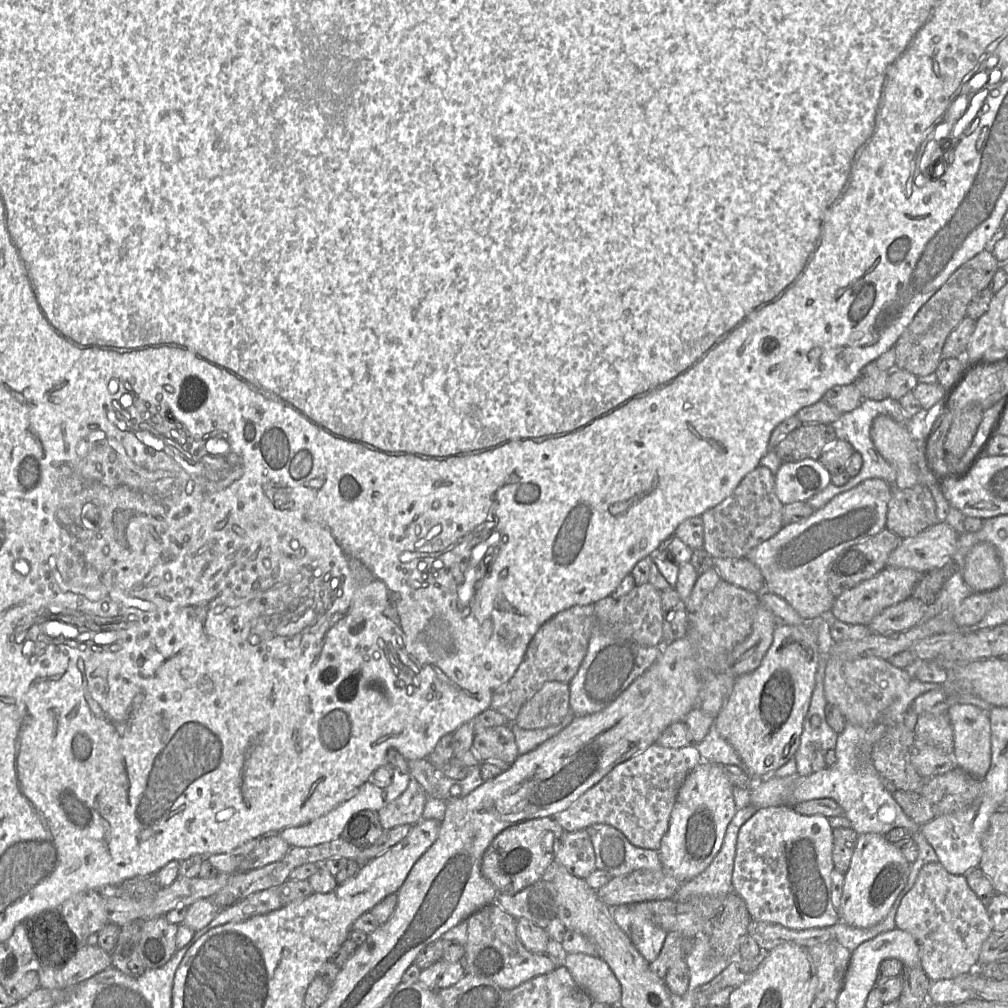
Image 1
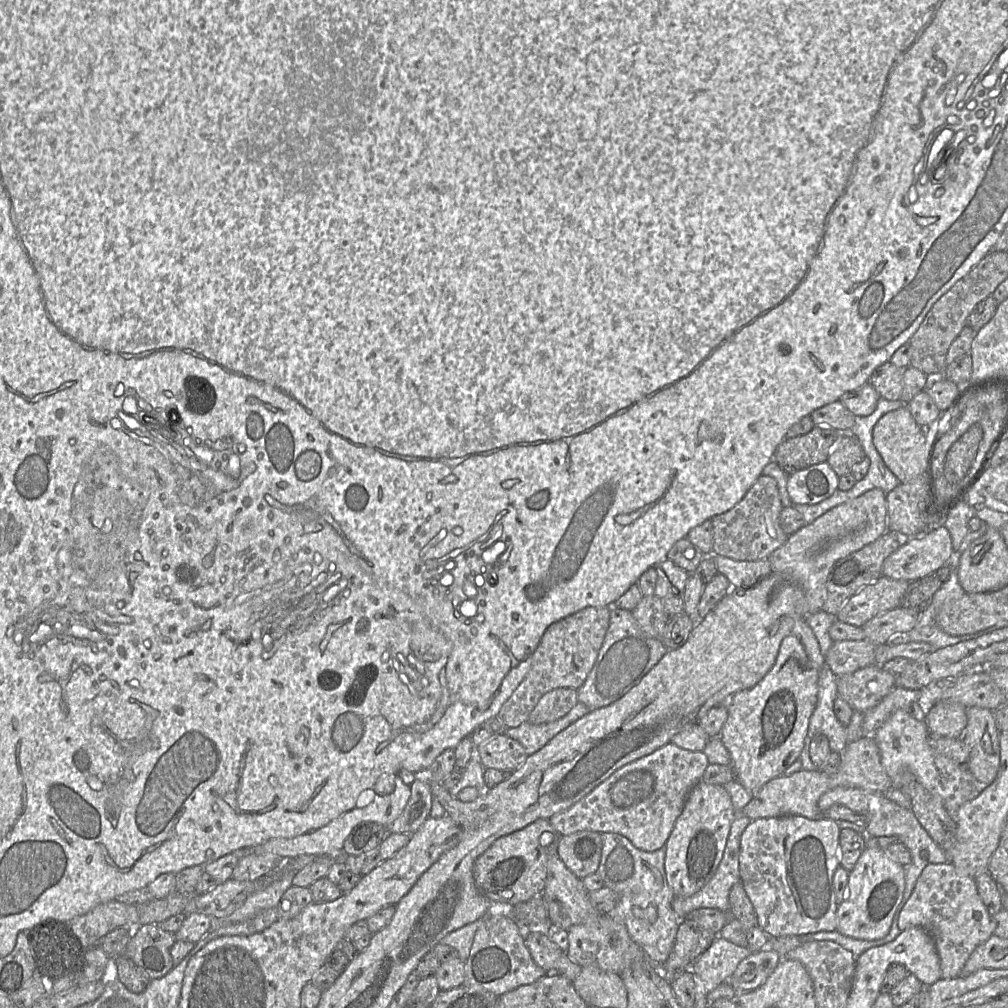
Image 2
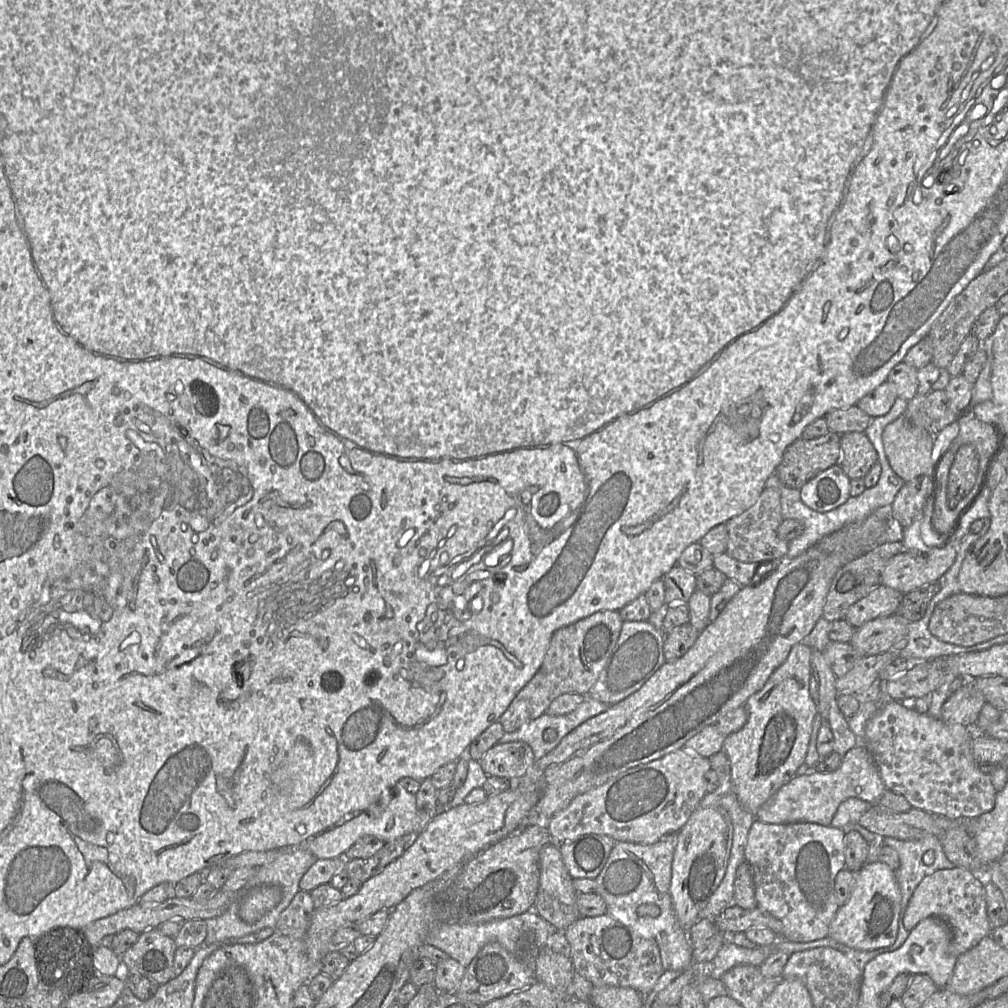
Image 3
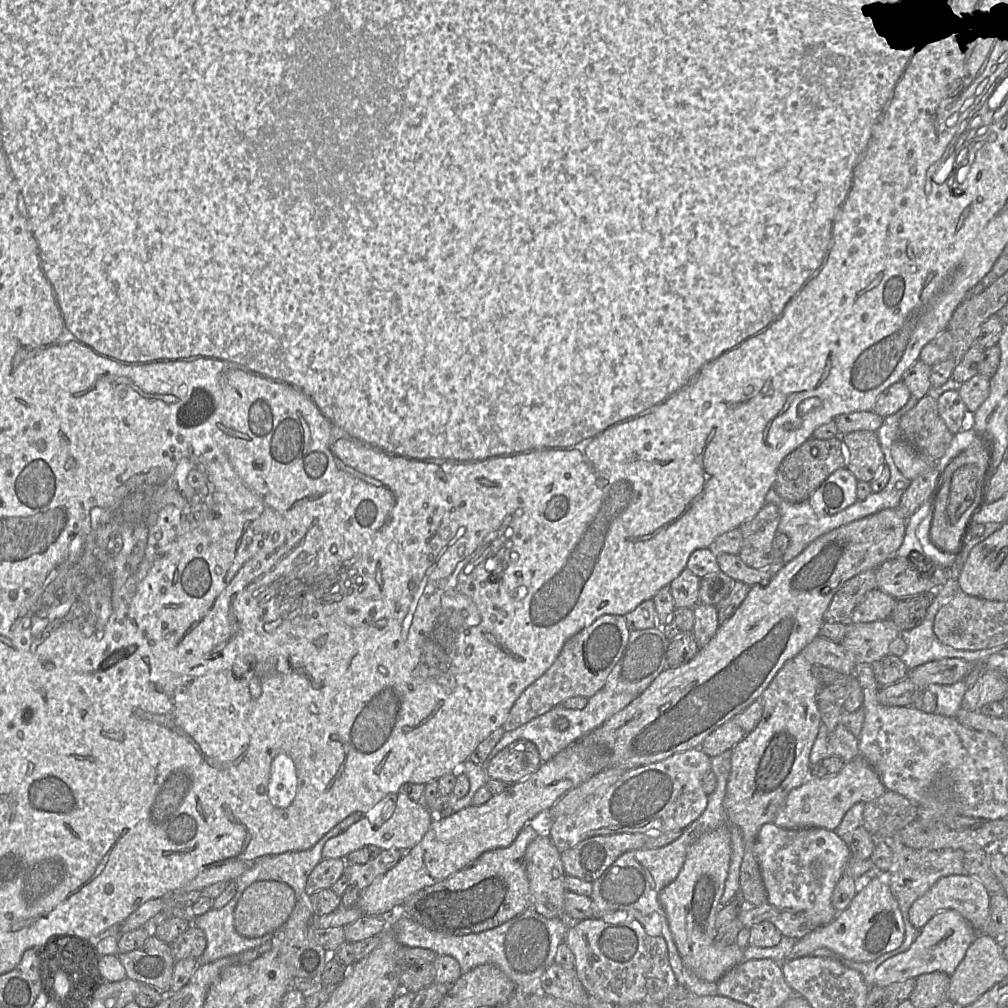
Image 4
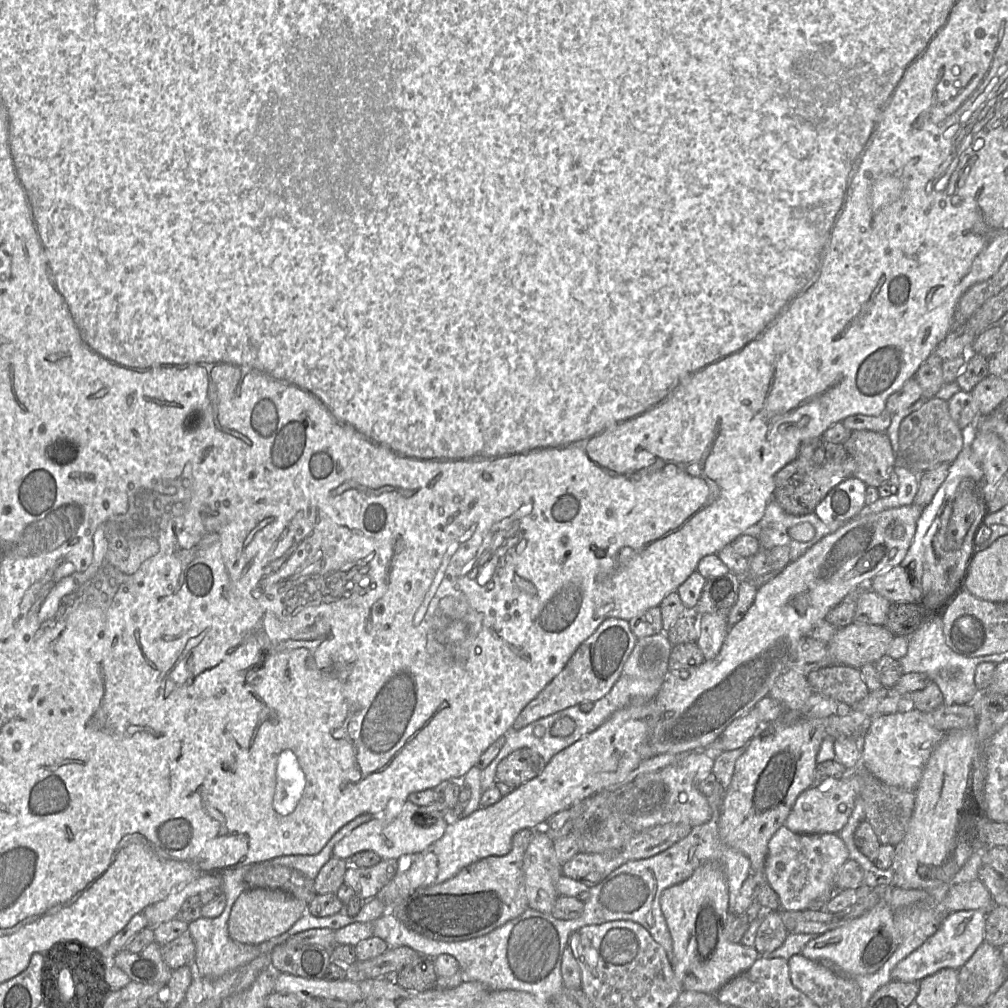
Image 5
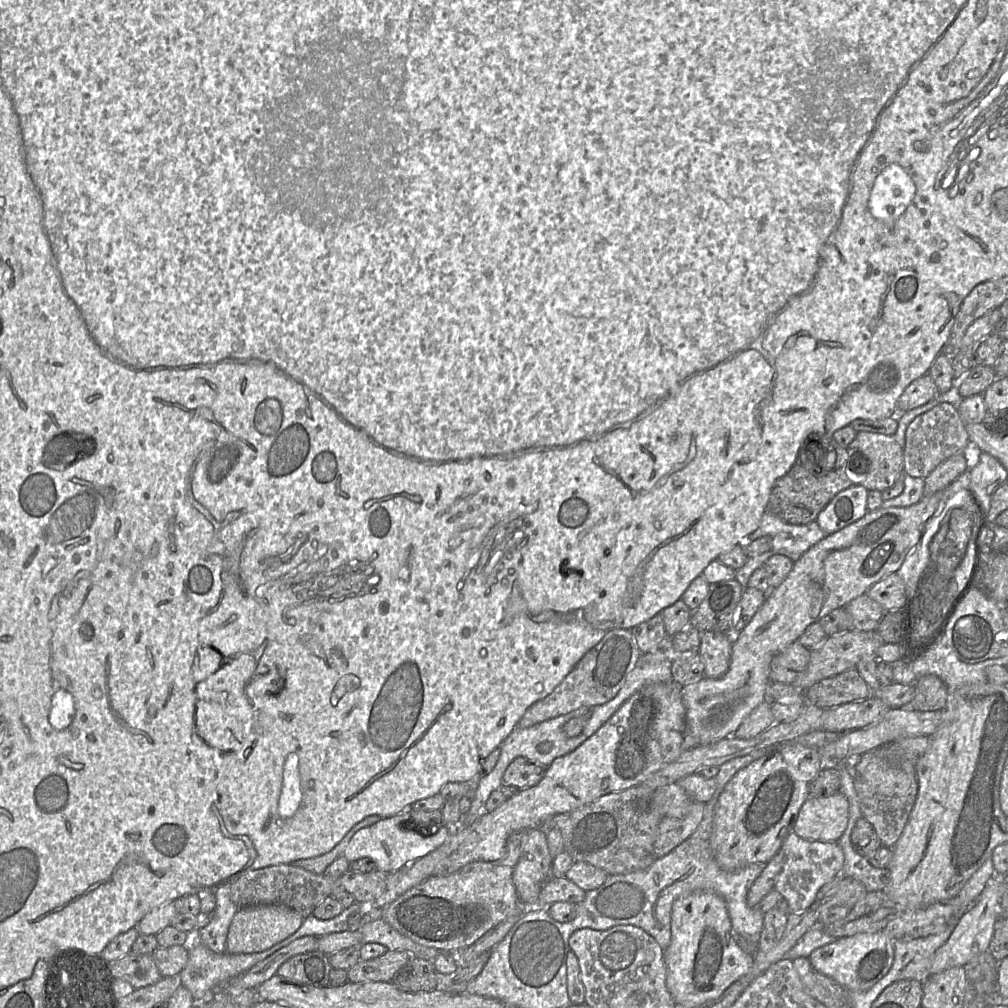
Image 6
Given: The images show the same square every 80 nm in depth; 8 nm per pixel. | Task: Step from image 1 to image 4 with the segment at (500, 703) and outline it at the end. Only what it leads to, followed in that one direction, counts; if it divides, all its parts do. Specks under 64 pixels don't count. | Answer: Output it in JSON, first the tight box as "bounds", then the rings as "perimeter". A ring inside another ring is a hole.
{"bounds":[502,614,630,730],"perimeter":[[[605,614],[571,637],[551,667],[516,700],[502,725],[503,730],[514,730],[561,705],[568,698],[581,696],[588,699],[602,690],[627,646],[630,631],[624,616]]]}

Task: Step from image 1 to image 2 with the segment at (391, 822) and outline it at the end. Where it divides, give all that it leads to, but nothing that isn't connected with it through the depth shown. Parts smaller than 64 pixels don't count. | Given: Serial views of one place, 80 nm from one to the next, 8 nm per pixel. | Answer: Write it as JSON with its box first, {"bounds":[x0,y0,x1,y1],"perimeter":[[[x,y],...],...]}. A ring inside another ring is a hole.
{"bounds":[387,775,432,834],"perimeter":[[[415,775],[411,785],[410,799],[402,814],[387,827],[392,833],[413,834],[430,817],[432,793],[423,775]]]}

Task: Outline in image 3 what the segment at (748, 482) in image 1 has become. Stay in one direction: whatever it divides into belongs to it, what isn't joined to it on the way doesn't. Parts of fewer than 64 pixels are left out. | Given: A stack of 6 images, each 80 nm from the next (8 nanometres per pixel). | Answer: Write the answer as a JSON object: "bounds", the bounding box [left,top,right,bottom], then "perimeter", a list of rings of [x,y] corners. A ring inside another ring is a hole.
{"bounds":[725,486,788,563],"perimeter":[[[766,486],[754,505],[725,523],[728,532],[726,554],[745,563],[785,560],[788,542],[777,534],[782,520],[780,491]]]}

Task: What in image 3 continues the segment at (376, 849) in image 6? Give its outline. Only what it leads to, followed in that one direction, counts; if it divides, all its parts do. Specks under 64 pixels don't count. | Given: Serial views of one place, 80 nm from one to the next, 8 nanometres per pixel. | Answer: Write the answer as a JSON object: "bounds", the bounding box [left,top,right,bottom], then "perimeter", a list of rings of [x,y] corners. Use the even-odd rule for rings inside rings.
{"bounds":[302,782,420,859],"perimeter":[[[398,782],[390,796],[379,799],[372,807],[365,807],[363,811],[348,811],[347,820],[309,839],[302,847],[309,850],[317,859],[344,858],[345,852],[362,837],[374,836],[386,843],[397,838],[412,839],[420,832],[416,797]]]}

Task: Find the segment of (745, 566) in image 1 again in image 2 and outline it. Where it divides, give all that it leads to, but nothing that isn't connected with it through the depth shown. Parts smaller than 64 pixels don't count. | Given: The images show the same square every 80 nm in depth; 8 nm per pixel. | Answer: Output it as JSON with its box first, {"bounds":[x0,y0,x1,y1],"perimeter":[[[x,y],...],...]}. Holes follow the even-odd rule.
{"bounds":[713,555,772,588],"perimeter":[[[713,555],[713,559],[718,573],[729,580],[732,588],[749,588],[772,573],[768,559],[737,561],[720,555]]]}

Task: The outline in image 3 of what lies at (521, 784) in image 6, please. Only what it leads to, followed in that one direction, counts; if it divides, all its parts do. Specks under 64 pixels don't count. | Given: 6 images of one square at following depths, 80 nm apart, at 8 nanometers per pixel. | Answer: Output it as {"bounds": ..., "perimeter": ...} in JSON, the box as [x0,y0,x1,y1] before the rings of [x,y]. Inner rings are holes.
{"bounds":[479,741,535,781],"perimeter":[[[513,741],[495,744],[483,755],[479,763],[487,776],[519,781],[535,760],[528,744]]]}

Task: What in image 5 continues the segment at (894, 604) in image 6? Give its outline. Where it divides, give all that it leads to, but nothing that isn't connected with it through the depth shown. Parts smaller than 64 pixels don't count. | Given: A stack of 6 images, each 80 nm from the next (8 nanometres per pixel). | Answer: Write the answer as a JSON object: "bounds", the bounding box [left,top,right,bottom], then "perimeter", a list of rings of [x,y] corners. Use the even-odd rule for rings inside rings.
{"bounds":[868,565,920,604],"perimeter":[[[900,565],[877,574],[868,589],[886,598],[891,604],[916,603],[920,597],[920,590],[913,585],[909,571]]]}

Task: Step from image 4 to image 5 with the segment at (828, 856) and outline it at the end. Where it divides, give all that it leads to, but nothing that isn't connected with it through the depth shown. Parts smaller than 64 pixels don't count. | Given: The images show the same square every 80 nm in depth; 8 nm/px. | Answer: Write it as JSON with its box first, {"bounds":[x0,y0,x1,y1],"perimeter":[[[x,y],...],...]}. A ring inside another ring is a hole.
{"bounds":[764,826,850,910],"perimeter":[[[782,826],[768,842],[764,873],[767,883],[778,895],[782,910],[823,910],[833,895],[834,878],[847,860],[850,860],[847,848],[837,834],[796,834]]]}

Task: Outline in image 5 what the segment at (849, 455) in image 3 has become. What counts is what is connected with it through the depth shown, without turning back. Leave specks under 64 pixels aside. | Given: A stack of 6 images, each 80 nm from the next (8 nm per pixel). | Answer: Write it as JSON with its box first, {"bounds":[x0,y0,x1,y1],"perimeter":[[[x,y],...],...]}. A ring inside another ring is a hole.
{"bounds":[843,431,897,487],"perimeter":[[[851,431],[843,445],[855,461],[853,475],[866,485],[879,487],[894,472],[897,454],[886,432]]]}

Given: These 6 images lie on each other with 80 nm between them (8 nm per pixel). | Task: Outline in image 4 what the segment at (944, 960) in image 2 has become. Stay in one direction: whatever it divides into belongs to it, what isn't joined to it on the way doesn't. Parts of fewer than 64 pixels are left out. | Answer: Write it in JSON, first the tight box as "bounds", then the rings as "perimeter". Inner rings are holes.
{"bounds":[909,874,990,934],"perimeter":[[[970,874],[950,875],[940,878],[909,909],[909,921],[917,929],[922,928],[934,915],[943,910],[960,913],[980,934],[985,932],[989,916],[990,893],[985,886]]]}

